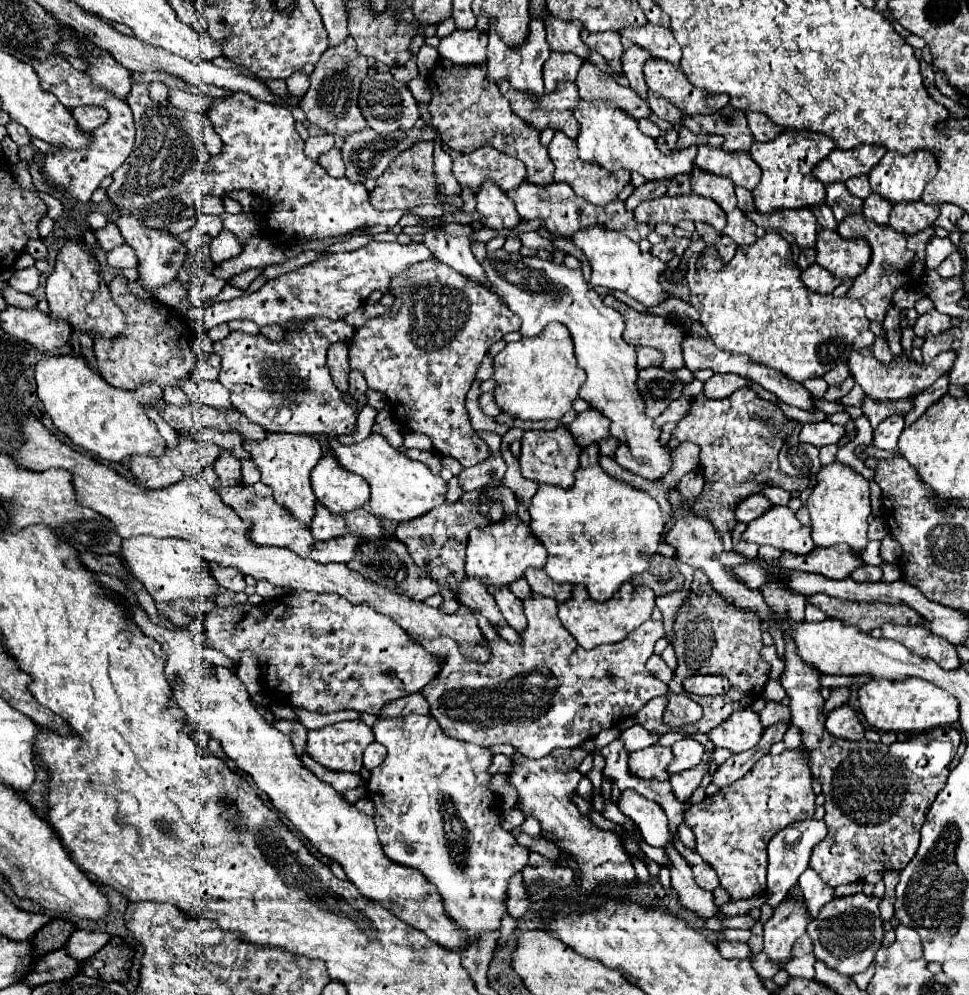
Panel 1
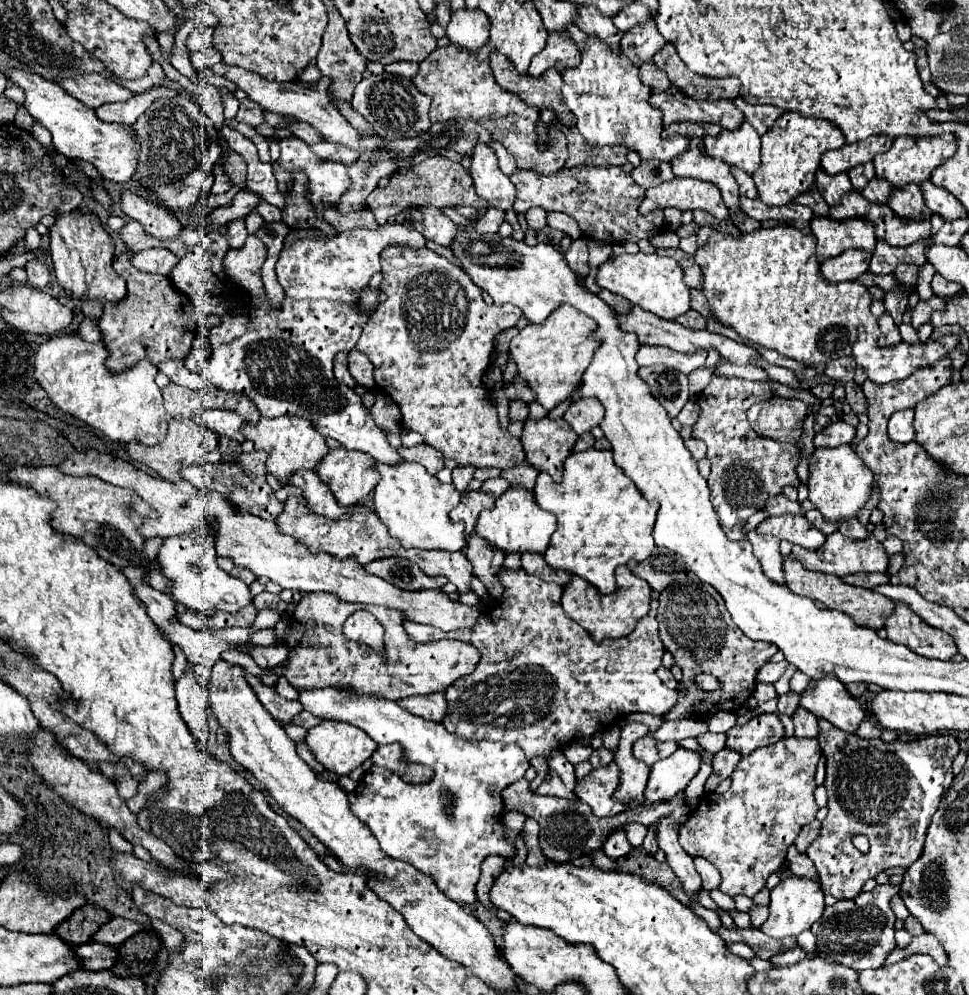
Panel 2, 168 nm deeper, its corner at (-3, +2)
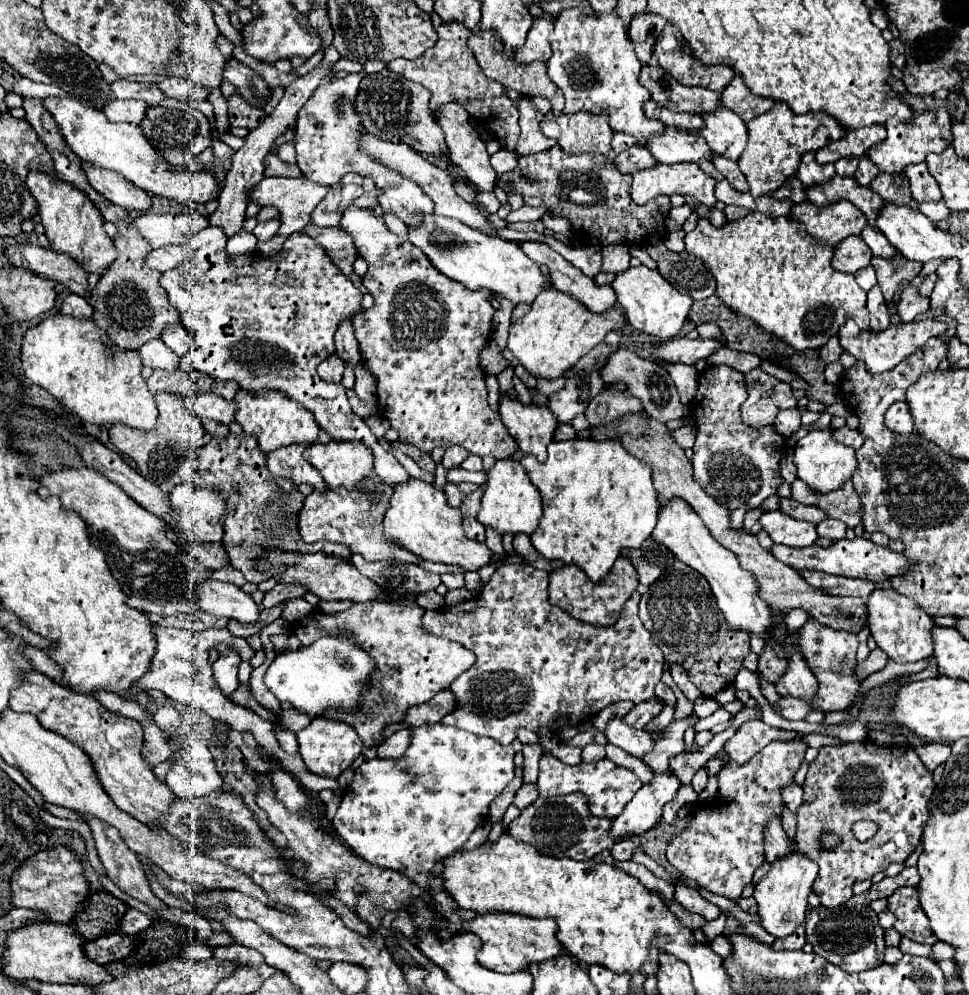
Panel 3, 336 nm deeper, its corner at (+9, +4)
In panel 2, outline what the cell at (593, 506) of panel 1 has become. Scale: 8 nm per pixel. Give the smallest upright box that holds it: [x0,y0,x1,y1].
[534,449,658,595]

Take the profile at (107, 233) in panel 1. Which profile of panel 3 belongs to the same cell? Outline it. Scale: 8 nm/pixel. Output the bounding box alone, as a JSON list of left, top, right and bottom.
[134,209,208,249]

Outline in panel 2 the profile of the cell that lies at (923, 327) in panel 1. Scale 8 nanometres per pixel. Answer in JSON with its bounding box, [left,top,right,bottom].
[912,301,934,329]

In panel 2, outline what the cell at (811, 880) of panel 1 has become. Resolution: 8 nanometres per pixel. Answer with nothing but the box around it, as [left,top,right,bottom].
[788,845,818,879]

